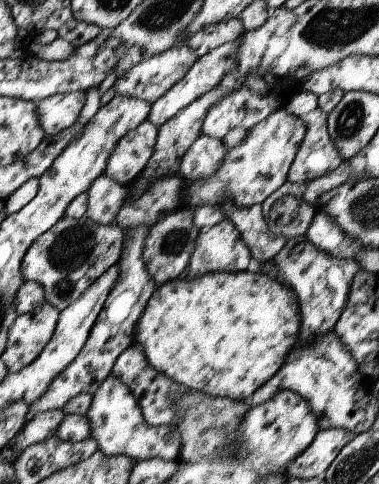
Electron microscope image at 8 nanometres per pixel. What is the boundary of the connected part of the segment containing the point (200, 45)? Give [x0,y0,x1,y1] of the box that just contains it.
[186,18,245,59]

